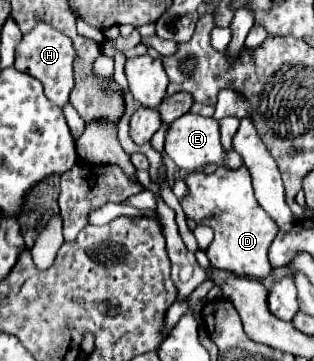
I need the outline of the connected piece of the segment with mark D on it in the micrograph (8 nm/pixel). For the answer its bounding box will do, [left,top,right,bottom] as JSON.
[180,164,278,278]

